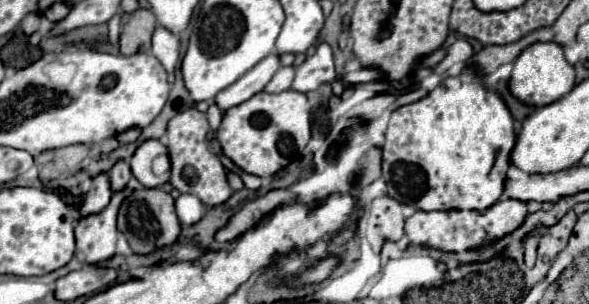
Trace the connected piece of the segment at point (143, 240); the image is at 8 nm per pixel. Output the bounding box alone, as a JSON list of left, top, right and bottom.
[117,188,181,254]

